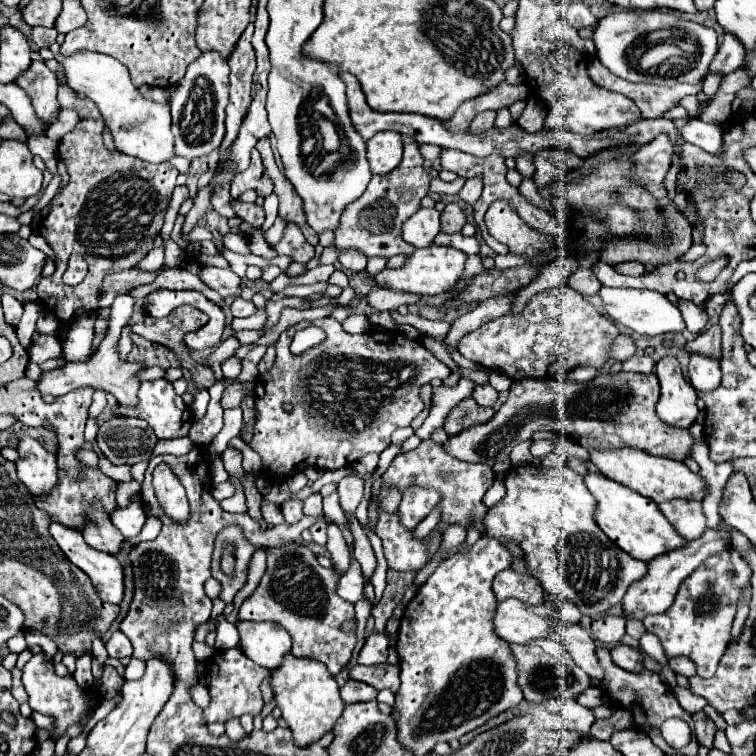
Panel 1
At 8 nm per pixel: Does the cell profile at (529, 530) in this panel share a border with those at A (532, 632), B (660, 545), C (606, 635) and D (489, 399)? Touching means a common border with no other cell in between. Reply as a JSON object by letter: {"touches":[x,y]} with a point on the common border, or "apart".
{"A":{"touches":[571,601]},"B":{"touches":[603,531]},"C":{"touches":[599,615]},"D":"apart"}

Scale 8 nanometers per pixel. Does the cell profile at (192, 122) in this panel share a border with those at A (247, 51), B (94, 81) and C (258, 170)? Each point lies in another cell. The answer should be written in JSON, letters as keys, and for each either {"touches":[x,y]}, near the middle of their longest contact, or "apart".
{"A":{"touches":[227,103]},"B":{"touches":[170,129]},"C":"apart"}

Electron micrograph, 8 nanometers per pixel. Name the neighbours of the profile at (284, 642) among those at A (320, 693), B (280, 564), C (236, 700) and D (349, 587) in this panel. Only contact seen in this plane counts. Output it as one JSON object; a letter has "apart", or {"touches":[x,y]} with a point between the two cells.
{"A":{"touches":[280,660]},"B":{"touches":[273,622]},"C":{"touches":[252,660]},"D":"apart"}

